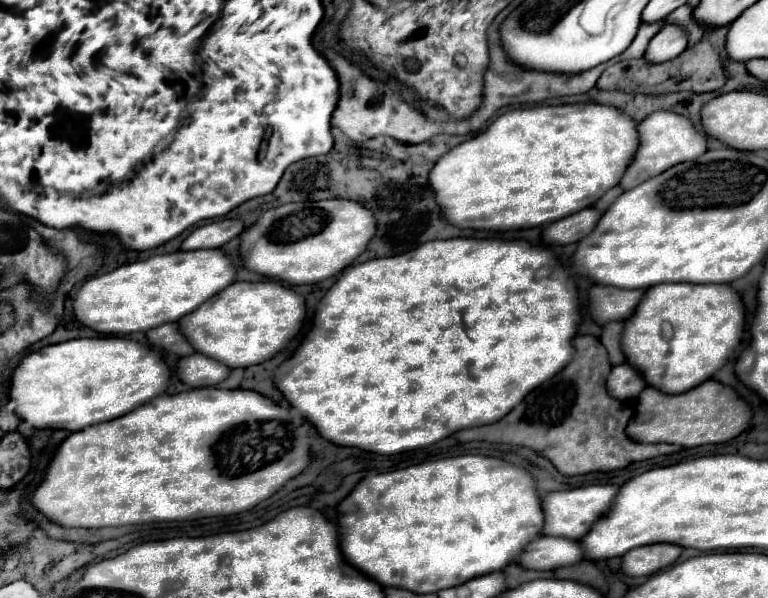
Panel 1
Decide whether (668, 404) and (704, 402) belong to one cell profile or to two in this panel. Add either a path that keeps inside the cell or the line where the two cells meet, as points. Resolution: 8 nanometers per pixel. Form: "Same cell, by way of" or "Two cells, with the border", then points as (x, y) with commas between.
Same cell, by way of (688, 408)

